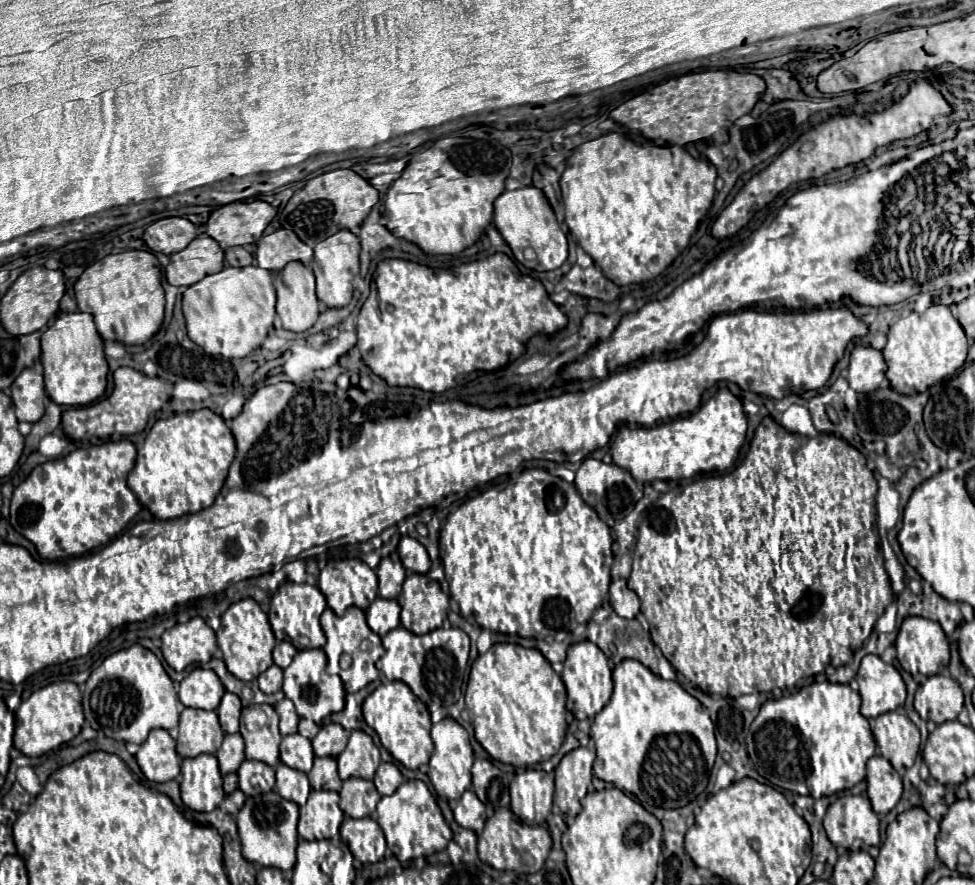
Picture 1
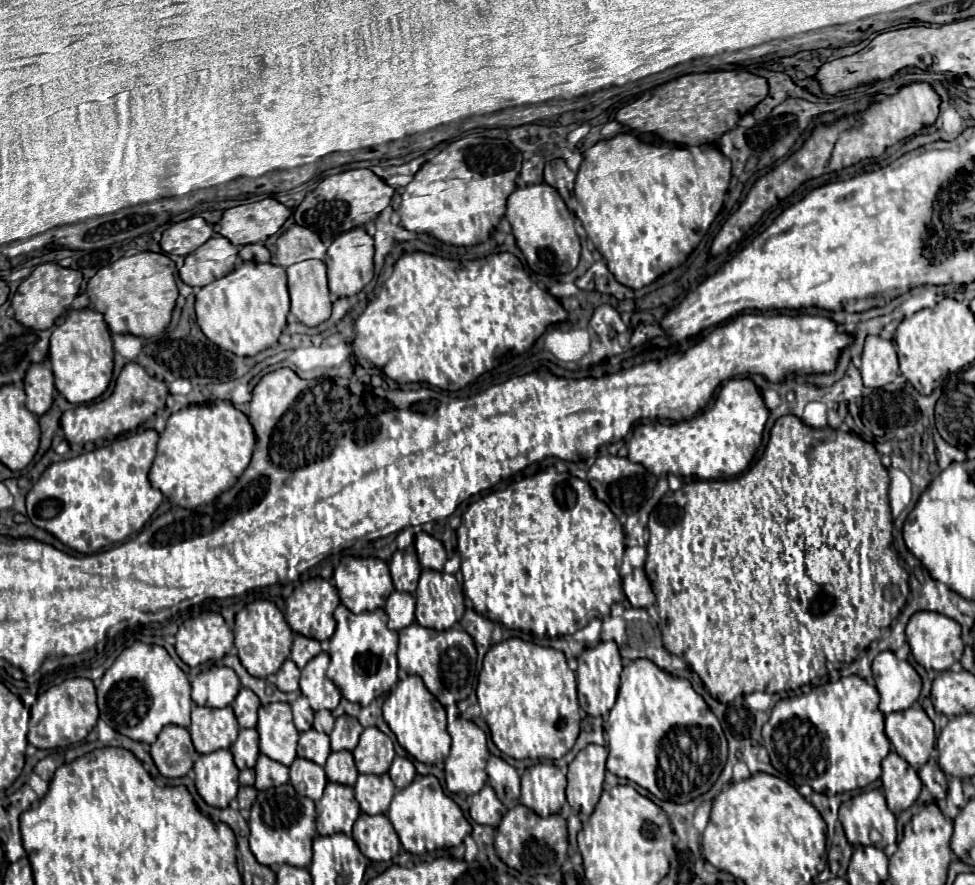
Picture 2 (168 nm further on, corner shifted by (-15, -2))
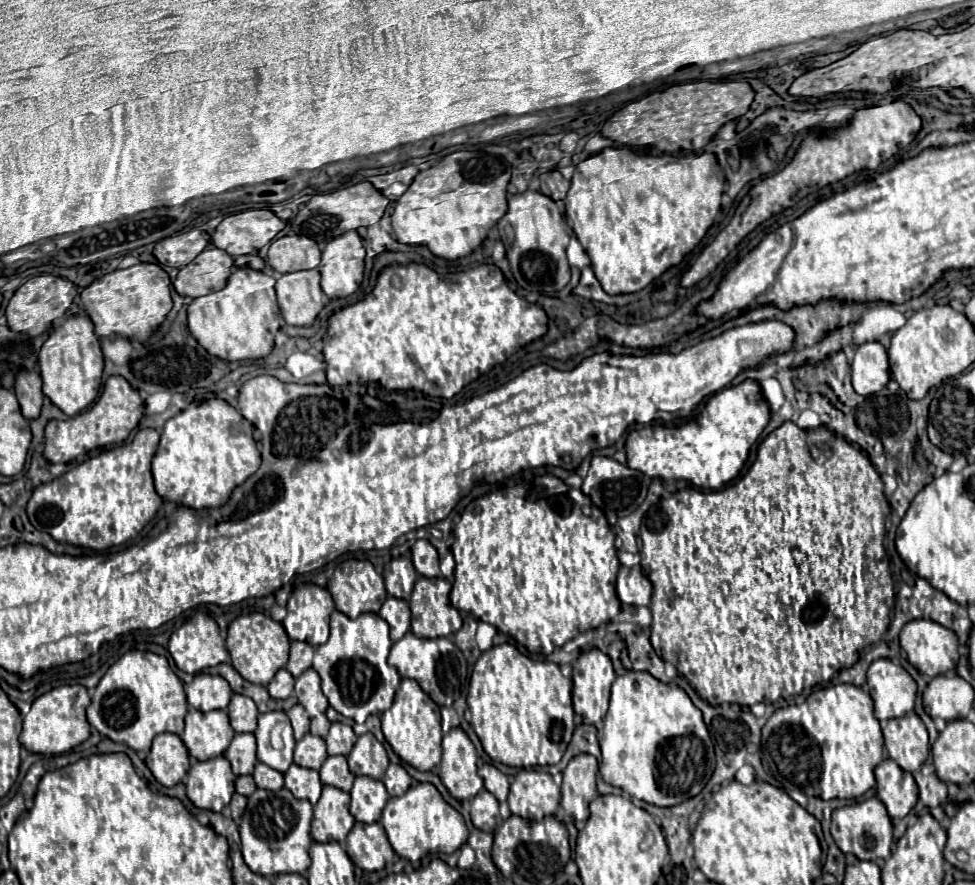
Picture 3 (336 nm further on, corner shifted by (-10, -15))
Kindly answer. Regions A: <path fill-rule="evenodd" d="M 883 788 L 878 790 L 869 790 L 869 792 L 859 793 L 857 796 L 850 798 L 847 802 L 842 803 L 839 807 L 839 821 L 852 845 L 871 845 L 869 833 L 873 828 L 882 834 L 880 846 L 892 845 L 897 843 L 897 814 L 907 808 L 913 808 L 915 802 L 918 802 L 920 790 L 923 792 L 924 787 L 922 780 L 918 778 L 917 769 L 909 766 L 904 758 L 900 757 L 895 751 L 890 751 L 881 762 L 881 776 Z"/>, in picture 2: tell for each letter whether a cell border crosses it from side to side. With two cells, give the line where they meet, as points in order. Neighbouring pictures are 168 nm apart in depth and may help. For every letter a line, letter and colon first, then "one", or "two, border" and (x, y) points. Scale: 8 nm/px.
A: two, border (882, 788), (887, 807), (896, 814)

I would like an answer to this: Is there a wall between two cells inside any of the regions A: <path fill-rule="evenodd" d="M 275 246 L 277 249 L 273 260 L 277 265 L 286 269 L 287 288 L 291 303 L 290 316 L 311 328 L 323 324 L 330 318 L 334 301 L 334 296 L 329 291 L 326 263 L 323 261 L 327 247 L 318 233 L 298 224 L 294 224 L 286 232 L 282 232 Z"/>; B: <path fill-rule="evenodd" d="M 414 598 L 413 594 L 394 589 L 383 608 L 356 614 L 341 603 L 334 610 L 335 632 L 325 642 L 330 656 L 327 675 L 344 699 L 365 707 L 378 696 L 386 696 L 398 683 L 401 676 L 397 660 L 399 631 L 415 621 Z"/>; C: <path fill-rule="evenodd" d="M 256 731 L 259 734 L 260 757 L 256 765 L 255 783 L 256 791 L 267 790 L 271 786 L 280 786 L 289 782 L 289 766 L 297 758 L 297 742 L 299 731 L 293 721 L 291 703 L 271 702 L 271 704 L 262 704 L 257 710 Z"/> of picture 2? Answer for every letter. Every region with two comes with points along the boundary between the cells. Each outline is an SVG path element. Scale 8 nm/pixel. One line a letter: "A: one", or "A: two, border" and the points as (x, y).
A: two, border (322, 260), (308, 258), (296, 261), (285, 268)
B: two, border (383, 608), (388, 619), (387, 626), (398, 632)
C: two, border (261, 754), (263, 753), (288, 767)

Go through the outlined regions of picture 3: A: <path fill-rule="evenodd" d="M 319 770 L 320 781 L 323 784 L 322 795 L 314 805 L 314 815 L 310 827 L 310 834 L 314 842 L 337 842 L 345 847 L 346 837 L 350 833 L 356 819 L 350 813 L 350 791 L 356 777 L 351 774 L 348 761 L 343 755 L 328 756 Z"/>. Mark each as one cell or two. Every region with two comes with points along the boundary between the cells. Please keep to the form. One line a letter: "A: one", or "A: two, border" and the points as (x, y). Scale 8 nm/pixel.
A: two, border (324, 786), (326, 784), (336, 786), (341, 790), (349, 792)

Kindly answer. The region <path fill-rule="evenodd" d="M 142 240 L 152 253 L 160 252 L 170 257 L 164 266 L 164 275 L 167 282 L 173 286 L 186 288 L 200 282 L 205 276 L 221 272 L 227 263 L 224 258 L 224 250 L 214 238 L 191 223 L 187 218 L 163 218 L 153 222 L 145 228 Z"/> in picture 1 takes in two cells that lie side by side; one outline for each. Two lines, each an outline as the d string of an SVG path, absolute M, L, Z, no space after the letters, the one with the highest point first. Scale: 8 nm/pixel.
M163 218L145 228L142 240L152 253L160 252L171 255L184 250L193 239L197 238L200 228L187 218Z
M201 231L187 248L171 255L164 266L164 275L169 284L183 289L205 276L221 272L226 265L224 250L219 243Z

